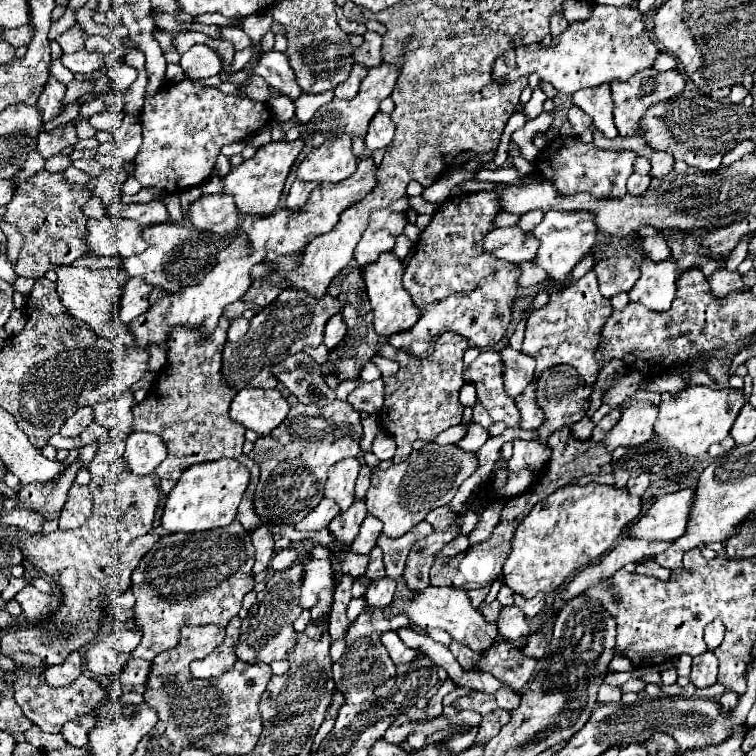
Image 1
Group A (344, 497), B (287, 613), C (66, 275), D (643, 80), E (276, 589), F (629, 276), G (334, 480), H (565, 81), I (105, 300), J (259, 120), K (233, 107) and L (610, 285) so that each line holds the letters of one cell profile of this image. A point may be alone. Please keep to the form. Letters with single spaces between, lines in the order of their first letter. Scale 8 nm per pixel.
A G
B E
C I
D
F L
H
J K

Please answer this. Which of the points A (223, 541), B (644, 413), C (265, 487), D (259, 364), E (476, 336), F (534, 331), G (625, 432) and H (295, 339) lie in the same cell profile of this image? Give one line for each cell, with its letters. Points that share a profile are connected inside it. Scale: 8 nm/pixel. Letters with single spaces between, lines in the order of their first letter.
A
B G
C
D H
E
F

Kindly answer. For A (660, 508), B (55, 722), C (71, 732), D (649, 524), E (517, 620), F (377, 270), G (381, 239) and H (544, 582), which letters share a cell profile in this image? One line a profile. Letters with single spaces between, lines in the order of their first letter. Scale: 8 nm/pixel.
A D
B
C
E
F
G
H

